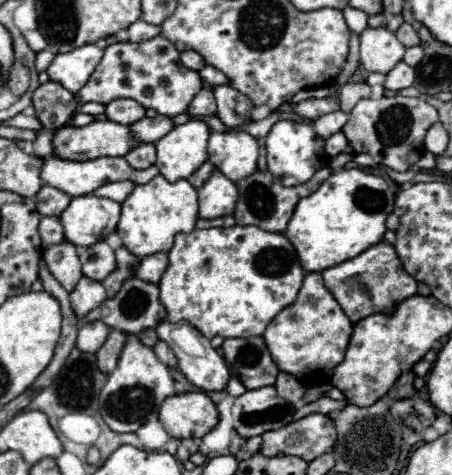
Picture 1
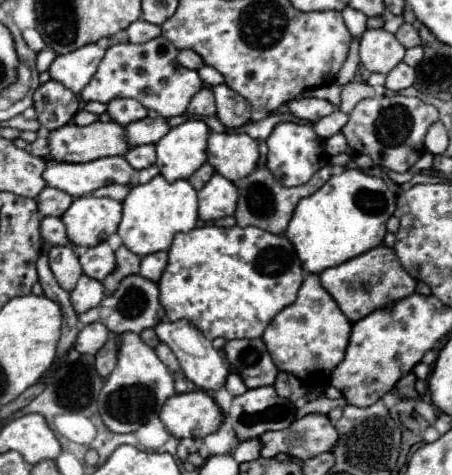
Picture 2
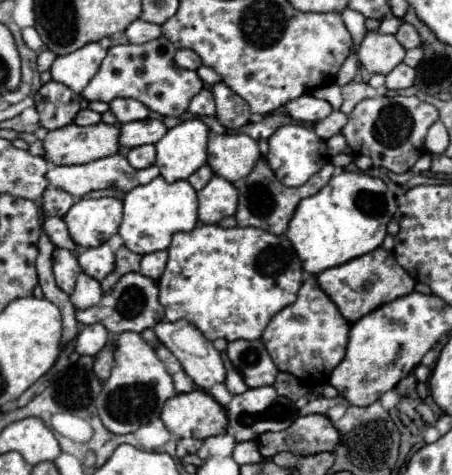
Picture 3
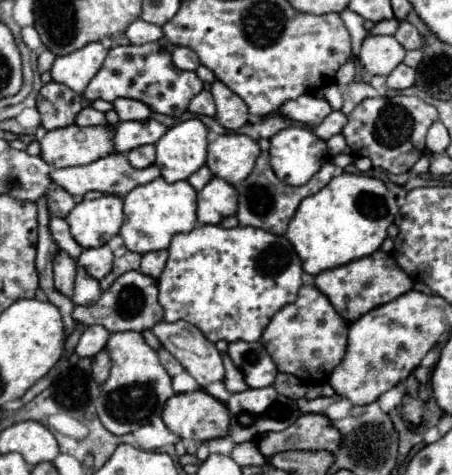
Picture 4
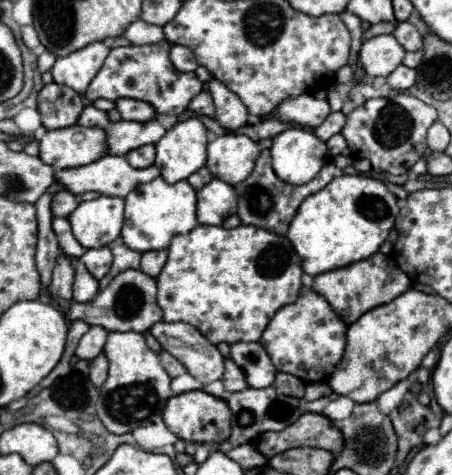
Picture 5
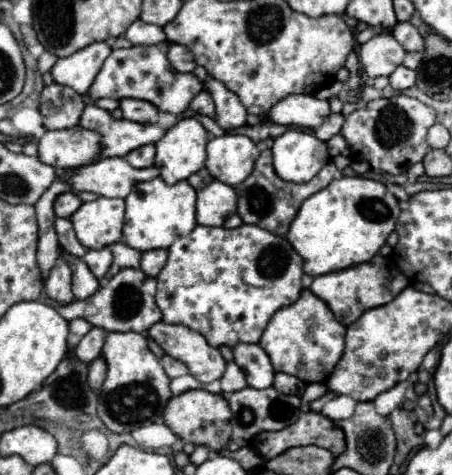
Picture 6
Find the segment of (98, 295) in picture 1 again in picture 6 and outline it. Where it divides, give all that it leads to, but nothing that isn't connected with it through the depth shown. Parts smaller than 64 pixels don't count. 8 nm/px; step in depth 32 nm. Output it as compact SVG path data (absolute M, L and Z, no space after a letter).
M66 252L62 254L64 260L68 260L68 264L72 264L72 292L76 300L88 300L96 290L98 290L98 280L92 276L92 272L88 270L88 266L76 258L76 256L68 256Z

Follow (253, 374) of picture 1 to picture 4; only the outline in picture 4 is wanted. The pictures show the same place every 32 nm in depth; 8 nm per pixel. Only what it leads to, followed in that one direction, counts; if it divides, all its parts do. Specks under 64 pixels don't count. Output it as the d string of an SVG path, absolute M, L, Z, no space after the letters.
M232 342L228 344L228 356L232 358L234 366L244 374L244 380L250 388L264 388L274 384L278 370L262 342Z

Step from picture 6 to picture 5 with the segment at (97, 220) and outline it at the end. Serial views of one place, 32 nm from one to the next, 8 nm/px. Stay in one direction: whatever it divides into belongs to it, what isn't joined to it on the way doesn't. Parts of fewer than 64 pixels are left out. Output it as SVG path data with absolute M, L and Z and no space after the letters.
M100 196L100 198L90 200L90 202L80 202L78 208L68 216L68 222L72 226L74 238L84 248L102 248L102 246L110 244L114 238L120 236L120 230L122 230L122 224L124 224L124 200Z

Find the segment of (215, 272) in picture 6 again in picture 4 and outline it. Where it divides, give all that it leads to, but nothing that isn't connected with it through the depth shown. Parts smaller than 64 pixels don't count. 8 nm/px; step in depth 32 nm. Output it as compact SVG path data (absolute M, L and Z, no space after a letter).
M196 226L194 230L186 234L176 234L172 238L166 268L158 278L158 302L166 312L166 322L186 320L194 324L210 342L256 342L260 340L270 318L280 308L296 300L300 284L302 262L286 236L276 236L252 226L236 226L230 230L222 226Z

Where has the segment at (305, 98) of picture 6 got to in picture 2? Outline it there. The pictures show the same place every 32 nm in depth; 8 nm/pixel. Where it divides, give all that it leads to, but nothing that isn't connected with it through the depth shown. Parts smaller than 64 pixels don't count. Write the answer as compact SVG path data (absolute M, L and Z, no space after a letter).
M302 98L302 100L292 100L290 112L302 120L316 122L322 116L328 116L336 110L336 106L330 100L318 100L318 98Z

